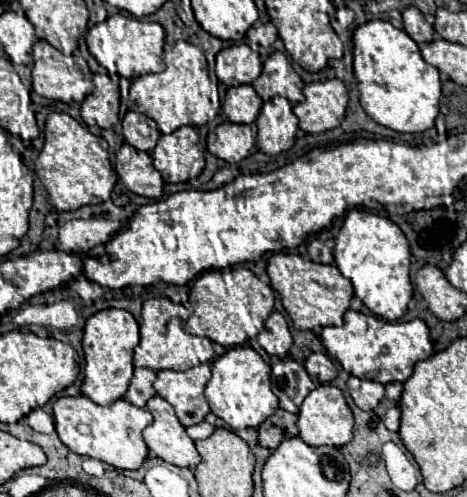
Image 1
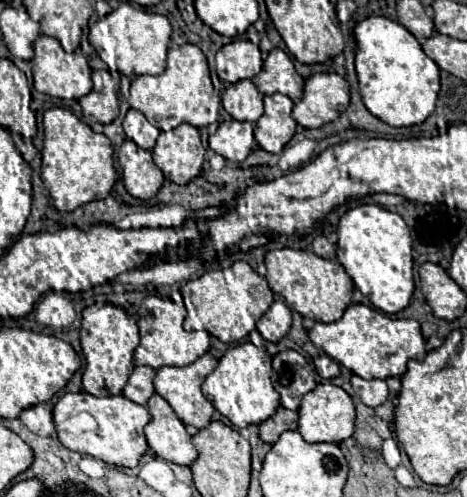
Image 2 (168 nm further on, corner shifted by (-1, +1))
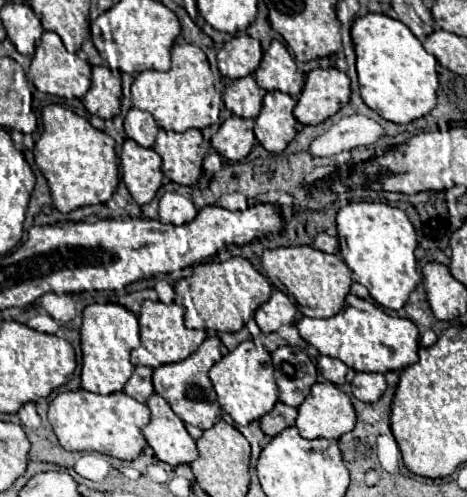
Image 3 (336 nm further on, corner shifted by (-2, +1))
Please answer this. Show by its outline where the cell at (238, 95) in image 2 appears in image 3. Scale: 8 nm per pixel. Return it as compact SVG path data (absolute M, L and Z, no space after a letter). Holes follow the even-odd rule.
M254 76L232 80L224 90L224 104L240 118L256 118L262 108L262 90Z

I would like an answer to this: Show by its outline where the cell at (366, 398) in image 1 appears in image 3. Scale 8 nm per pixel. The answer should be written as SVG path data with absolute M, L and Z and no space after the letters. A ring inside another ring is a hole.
M356 372L352 380L352 394L362 402L376 402L386 390L386 380L382 374Z

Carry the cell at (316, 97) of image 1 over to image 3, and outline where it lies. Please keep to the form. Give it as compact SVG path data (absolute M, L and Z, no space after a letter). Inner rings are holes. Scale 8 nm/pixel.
M318 68L306 76L306 86L294 108L302 124L320 124L350 100L350 78L338 68Z

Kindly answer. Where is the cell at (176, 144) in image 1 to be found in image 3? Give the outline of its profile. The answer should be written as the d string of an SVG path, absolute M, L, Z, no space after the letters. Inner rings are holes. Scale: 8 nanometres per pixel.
M190 128L182 134L160 130L154 150L162 158L162 172L168 180L194 186L202 172L202 160L208 152L200 130Z

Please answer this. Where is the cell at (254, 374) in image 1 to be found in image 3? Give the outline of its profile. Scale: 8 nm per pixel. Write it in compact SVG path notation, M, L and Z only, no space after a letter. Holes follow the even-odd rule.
M252 340L242 342L210 368L210 380L218 394L220 406L232 416L236 424L250 424L268 414L278 402L278 386L274 382L274 365L266 348L256 348Z

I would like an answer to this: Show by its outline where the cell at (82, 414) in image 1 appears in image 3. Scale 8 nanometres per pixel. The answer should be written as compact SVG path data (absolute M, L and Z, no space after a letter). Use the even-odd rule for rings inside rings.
M80 388L74 392L60 392L48 404L48 420L64 450L88 450L102 452L118 460L134 460L146 446L142 428L150 422L150 410L146 404L124 392L102 396Z

